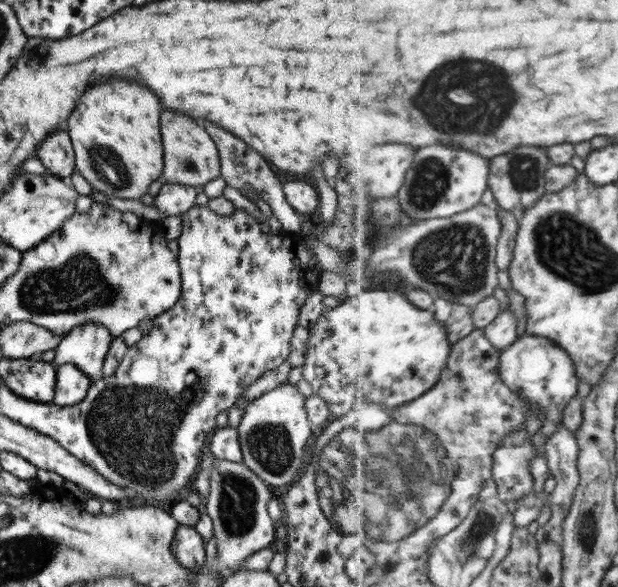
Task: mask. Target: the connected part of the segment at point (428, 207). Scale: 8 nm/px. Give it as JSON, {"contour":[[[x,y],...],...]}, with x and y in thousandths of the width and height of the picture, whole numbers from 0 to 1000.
{"contour":[[[694,249],[675,259],[657,312],[644,330],[662,376],[723,371],[752,365],[778,351],[782,327],[793,320],[793,273],[756,256],[733,256],[723,249]]]}

